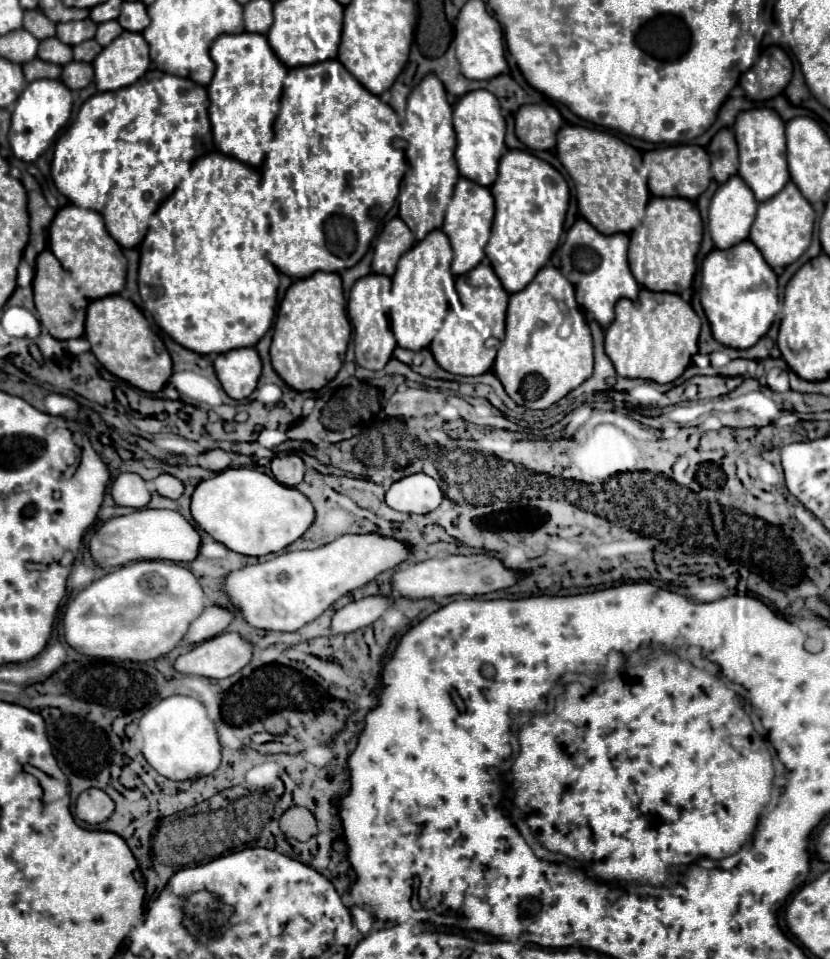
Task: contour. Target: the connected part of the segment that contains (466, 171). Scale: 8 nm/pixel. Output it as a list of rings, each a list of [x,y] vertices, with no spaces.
[[[475,90],[459,98],[453,106],[453,126],[457,134],[455,160],[459,166],[459,174],[463,178],[471,178],[471,182],[479,182],[479,186],[491,186],[497,178],[499,158],[507,152],[505,148],[505,120],[499,110],[499,100],[487,90]]]

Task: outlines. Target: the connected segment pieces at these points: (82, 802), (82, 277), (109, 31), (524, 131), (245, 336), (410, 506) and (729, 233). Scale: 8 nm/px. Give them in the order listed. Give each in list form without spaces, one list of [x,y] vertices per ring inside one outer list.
[[[89,788],[81,792],[75,804],[75,816],[91,826],[105,822],[115,810],[115,802],[99,788]]]
[[[73,204],[59,210],[49,228],[49,248],[57,256],[59,266],[69,274],[69,280],[87,300],[119,294],[125,288],[127,260],[121,246],[107,234],[103,218],[95,210],[83,210]]]
[[[111,20],[111,22],[103,22],[97,26],[97,34],[95,34],[95,40],[105,48],[107,44],[111,44],[119,34],[123,32],[123,28],[119,26],[117,20]]]
[[[551,104],[521,106],[515,116],[515,134],[531,150],[551,150],[563,118]]]
[[[211,152],[199,158],[189,176],[155,212],[149,234],[141,242],[139,294],[157,326],[183,348],[197,354],[223,354],[227,350],[255,346],[271,328],[279,272],[259,250],[259,236],[269,230],[267,214],[261,208],[261,172],[231,156]]]
[[[413,474],[391,484],[385,492],[385,502],[397,512],[427,514],[435,510],[443,500],[439,484],[427,474]]]
[[[733,176],[721,184],[709,206],[709,232],[715,248],[727,250],[727,246],[735,246],[735,242],[749,238],[755,210],[757,200],[739,176]]]

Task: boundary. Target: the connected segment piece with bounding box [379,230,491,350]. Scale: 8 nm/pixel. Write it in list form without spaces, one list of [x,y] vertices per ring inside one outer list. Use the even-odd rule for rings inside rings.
[[[433,230],[425,236],[425,240],[417,242],[407,254],[403,254],[393,276],[379,274],[381,304],[387,312],[387,320],[395,334],[397,346],[407,350],[429,349],[427,346],[443,324],[473,324],[481,332],[491,328],[489,322],[485,322],[479,314],[463,306],[463,298],[459,298],[459,290],[455,288],[455,278],[452,277],[455,274],[451,272],[451,258],[453,250],[449,238],[441,230]]]

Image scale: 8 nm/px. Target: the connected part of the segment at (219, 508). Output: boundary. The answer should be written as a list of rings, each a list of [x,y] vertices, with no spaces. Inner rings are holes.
[[[229,468],[215,478],[203,480],[195,488],[191,496],[191,516],[201,530],[229,550],[259,558],[271,552],[281,552],[301,538],[313,524],[315,510],[299,490],[279,484],[275,478],[259,470]]]

